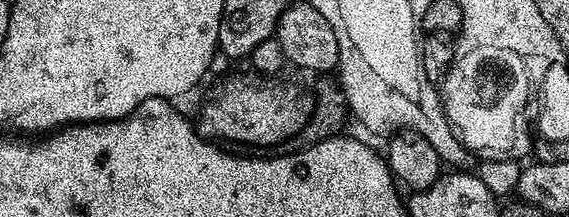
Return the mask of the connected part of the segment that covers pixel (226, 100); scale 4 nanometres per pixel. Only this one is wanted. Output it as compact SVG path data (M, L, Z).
M247 71L247 73L239 73L236 77L231 77L232 75L224 76L222 79L216 80L219 81L211 89L211 94L203 101L203 106L199 109L199 121L197 120L197 128L204 138L214 139L219 143L227 143L223 141L240 141L243 145L260 145L260 147L266 147L268 145L282 145L283 142L289 141L293 135L295 135L295 129L302 128L307 125L308 121L311 120L312 113L315 112L315 99L310 92L307 93L304 90L302 84L297 83L294 89L287 89L286 86L280 86L273 84L273 79L270 76L260 75L254 71Z

